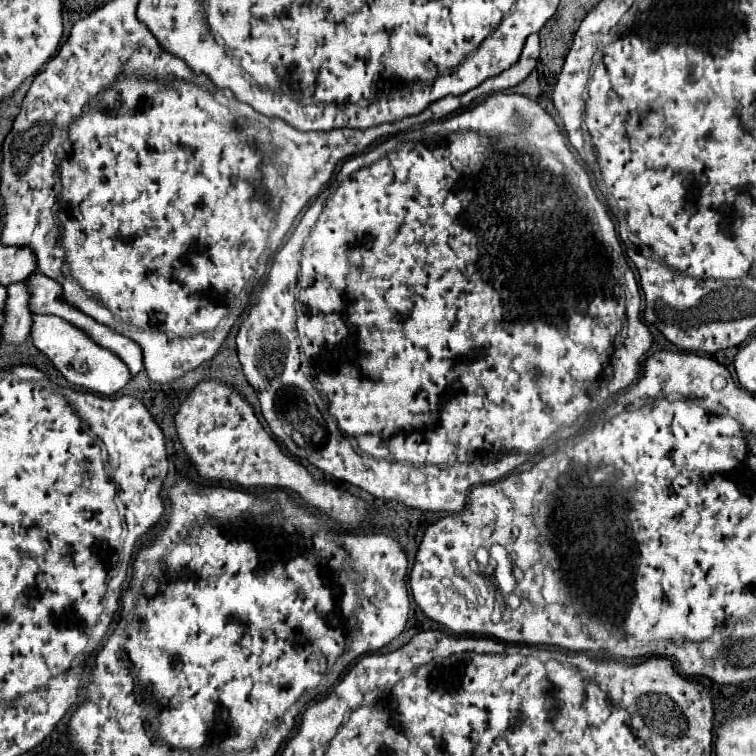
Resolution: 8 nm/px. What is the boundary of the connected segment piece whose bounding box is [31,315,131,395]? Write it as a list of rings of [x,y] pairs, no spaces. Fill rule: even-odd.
[[[33,315],[31,341],[41,353],[49,357],[49,361],[63,373],[63,377],[77,387],[85,387],[101,395],[115,395],[131,379],[129,369],[121,363],[121,359],[117,359],[117,355],[97,347],[97,343],[83,335],[83,331],[77,331],[77,327],[67,325],[63,319]]]

